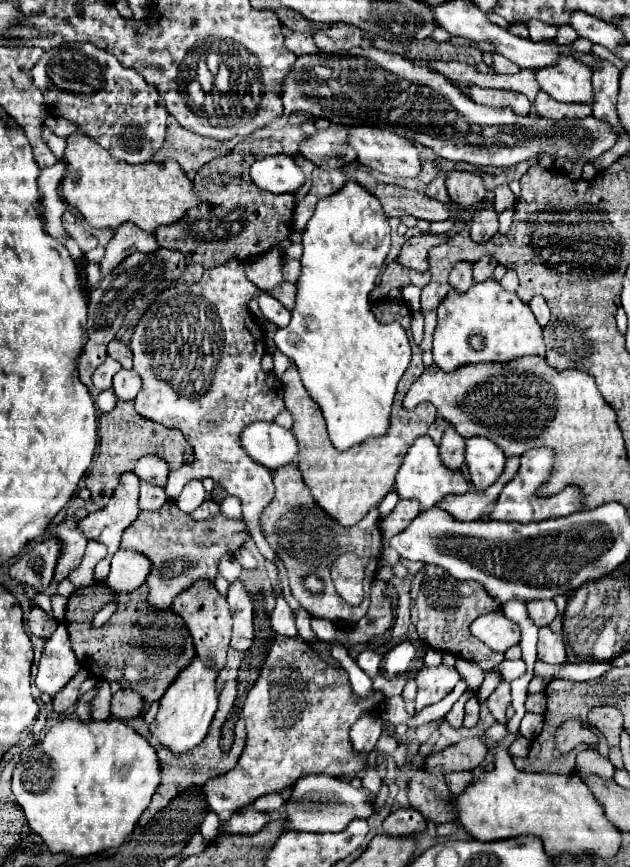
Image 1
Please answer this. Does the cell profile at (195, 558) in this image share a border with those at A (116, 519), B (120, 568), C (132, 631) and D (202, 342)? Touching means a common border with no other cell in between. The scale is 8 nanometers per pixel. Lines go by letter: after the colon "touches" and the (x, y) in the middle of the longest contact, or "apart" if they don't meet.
A: touches (127, 528)
B: touches (145, 557)
C: touches (150, 603)
D: touches (247, 526)

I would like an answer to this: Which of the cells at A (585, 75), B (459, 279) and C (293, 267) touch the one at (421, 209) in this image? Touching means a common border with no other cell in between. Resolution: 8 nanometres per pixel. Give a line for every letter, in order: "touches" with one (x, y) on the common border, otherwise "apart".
A: apart
B: apart
C: apart

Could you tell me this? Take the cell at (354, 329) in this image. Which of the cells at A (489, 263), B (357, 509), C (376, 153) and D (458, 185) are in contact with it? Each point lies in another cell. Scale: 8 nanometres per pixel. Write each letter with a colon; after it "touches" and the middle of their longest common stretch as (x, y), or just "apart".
A: apart
B: touches (324, 419)
C: apart
D: apart

